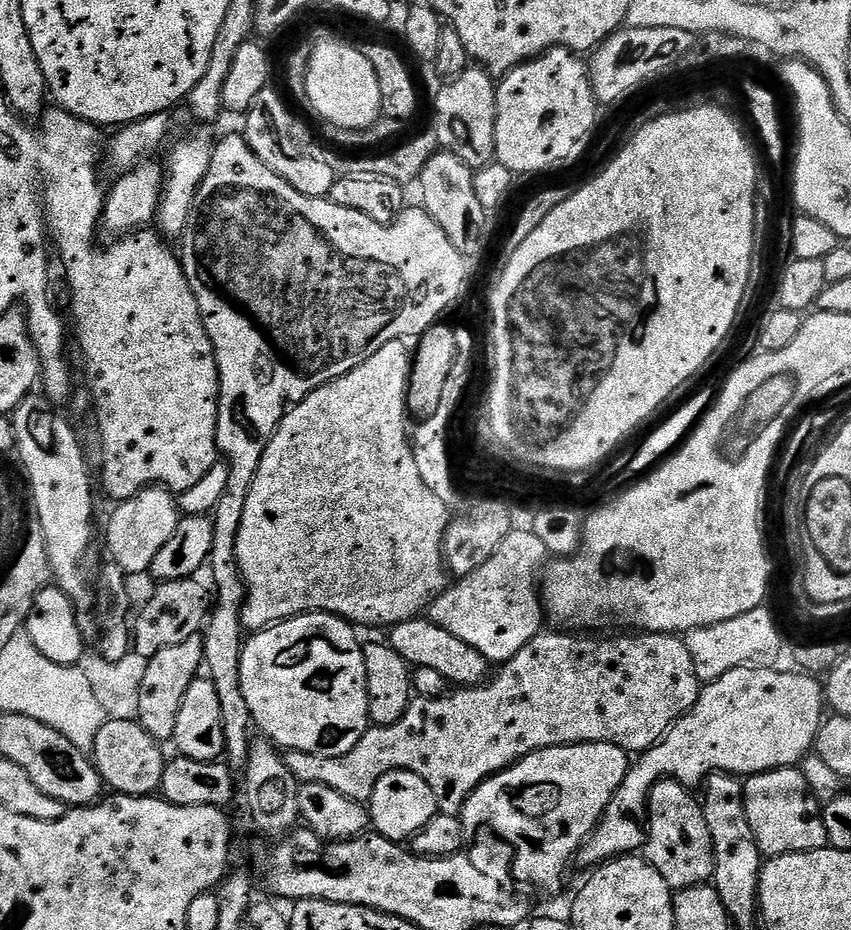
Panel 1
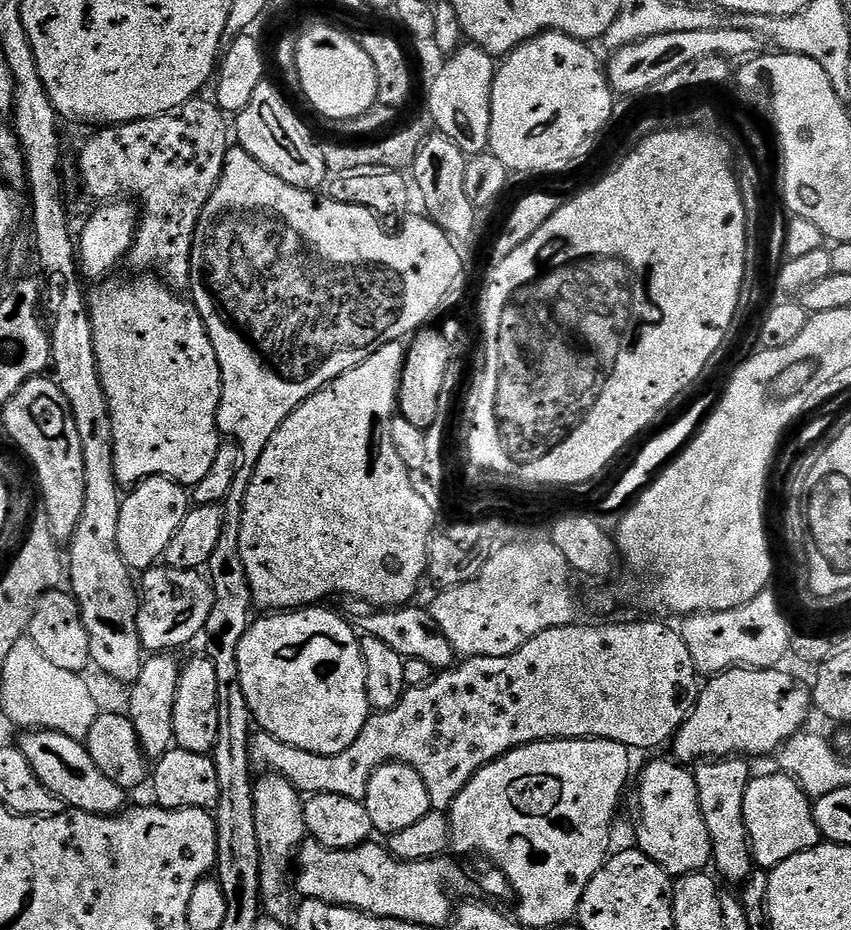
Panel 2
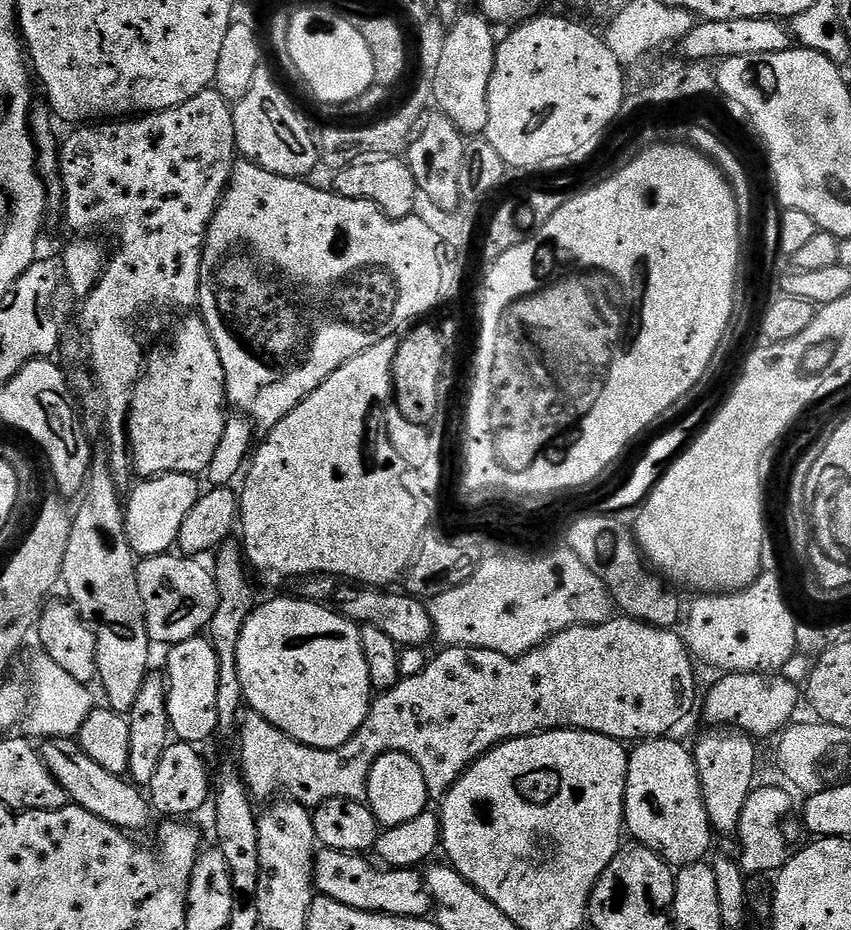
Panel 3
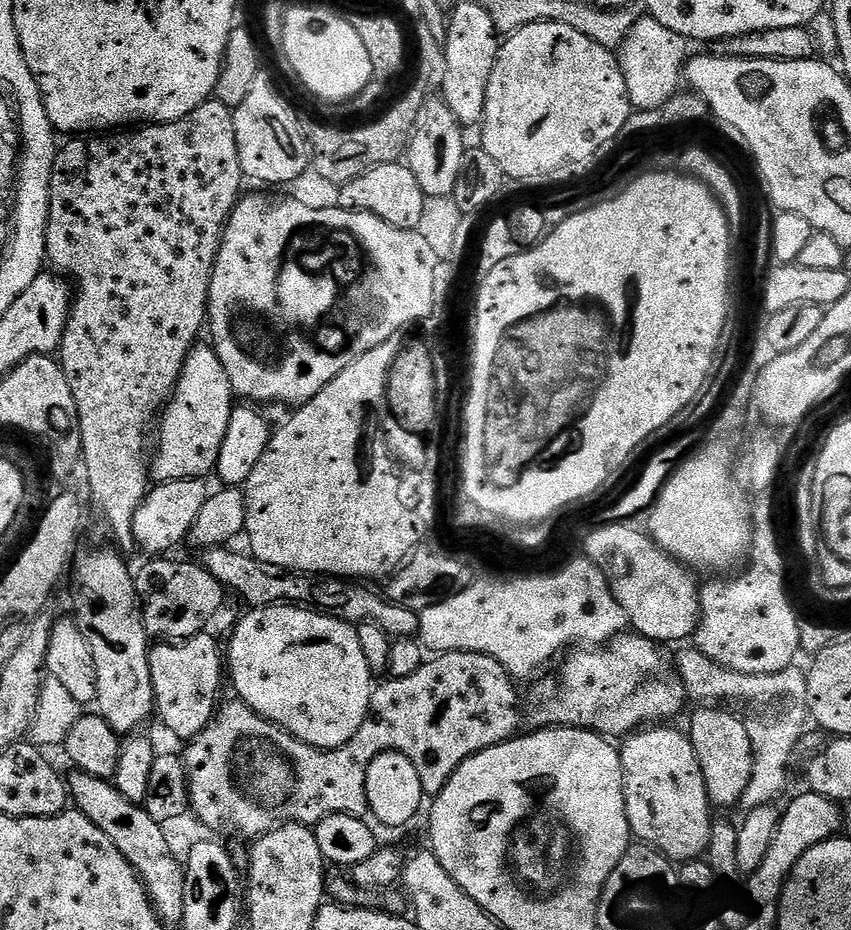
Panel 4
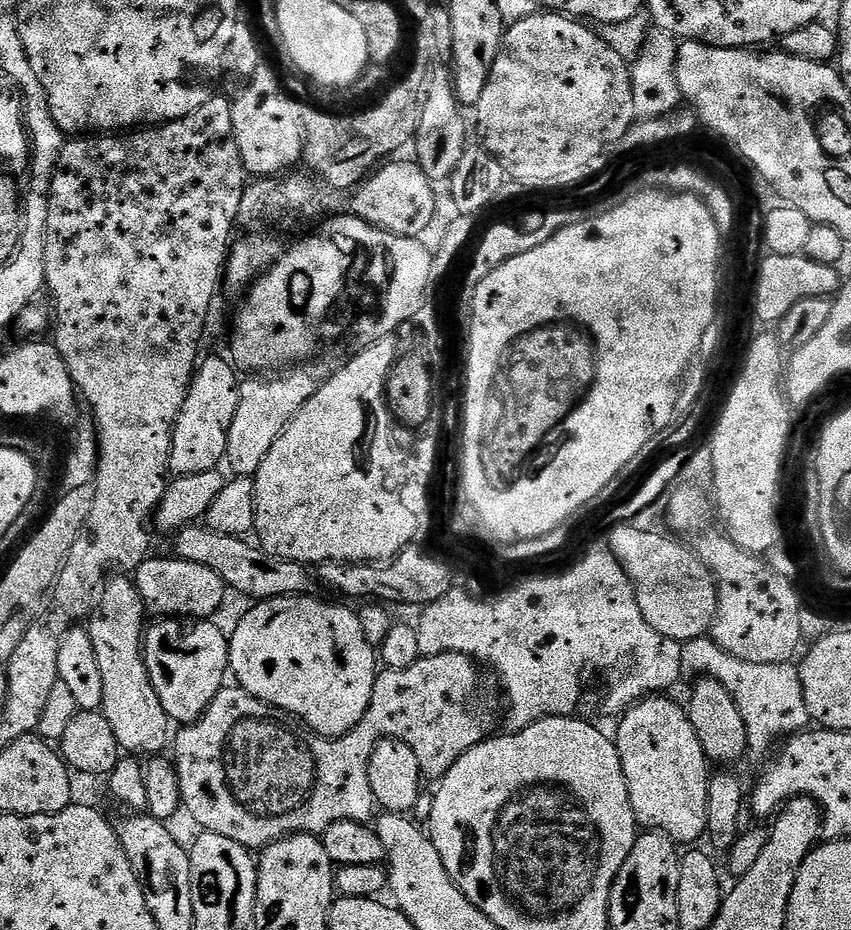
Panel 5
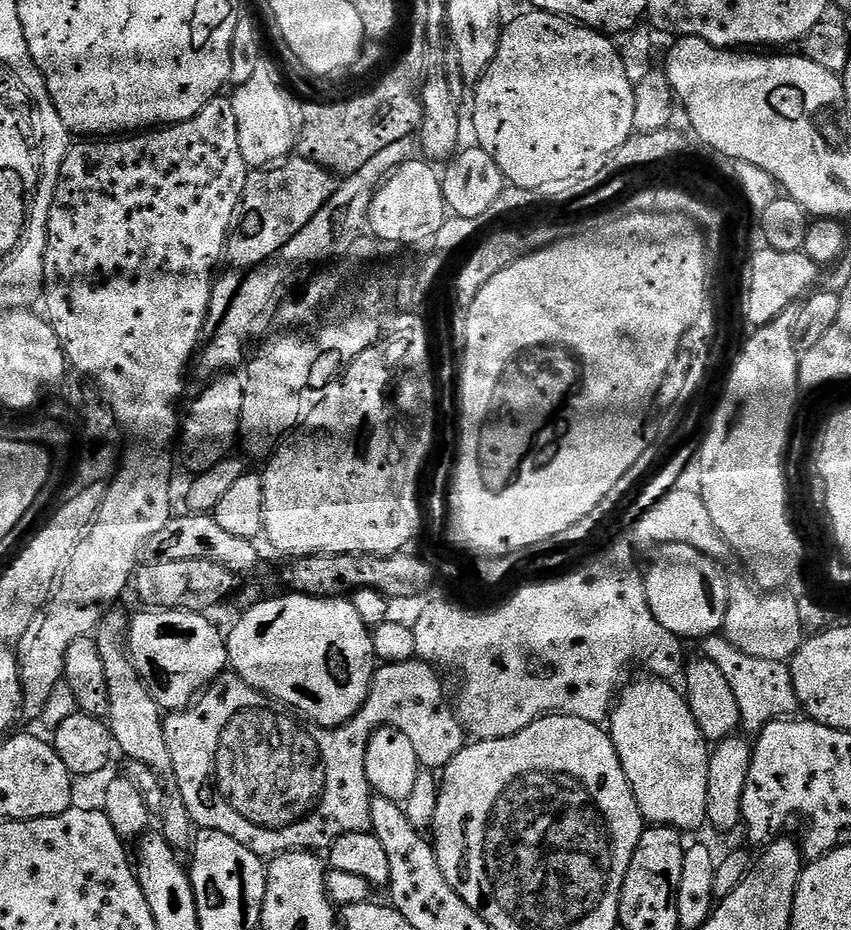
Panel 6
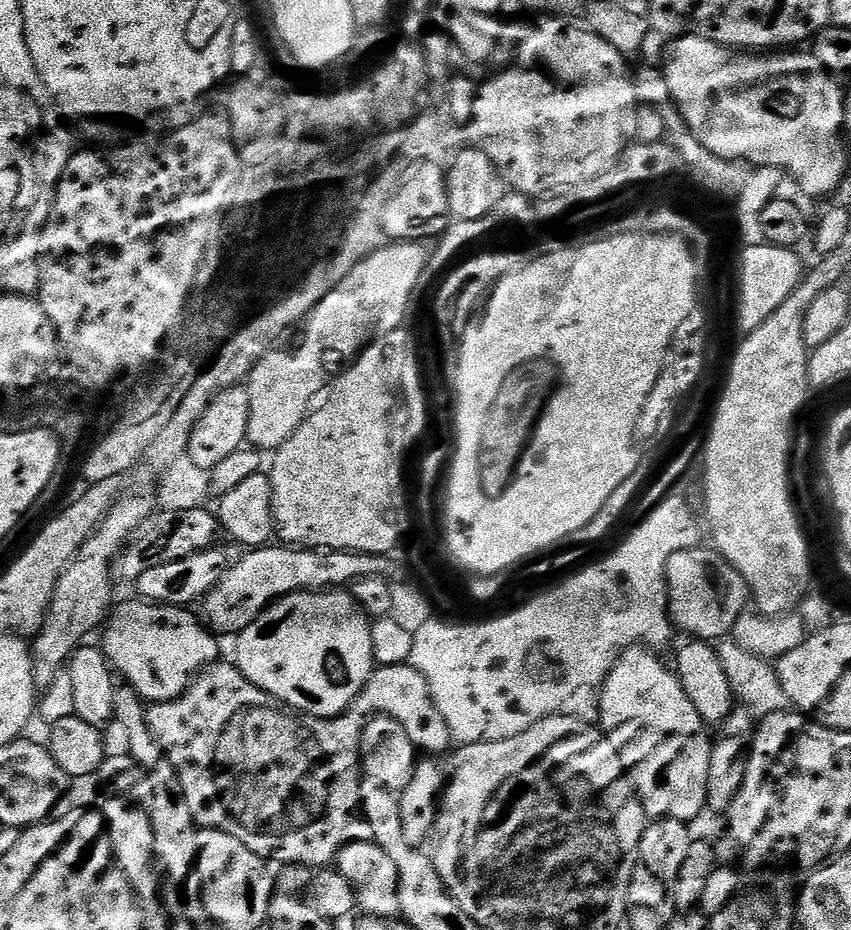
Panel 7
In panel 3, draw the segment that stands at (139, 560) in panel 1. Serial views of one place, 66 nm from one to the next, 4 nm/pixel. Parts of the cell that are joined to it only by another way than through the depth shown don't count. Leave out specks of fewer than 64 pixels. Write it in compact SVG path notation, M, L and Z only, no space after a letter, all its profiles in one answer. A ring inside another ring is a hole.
M166 474L139 481L140 485L127 494L124 504L124 529L126 538L137 557L163 556L173 551L178 530L186 522L186 514L194 510L202 495L201 481L190 474Z

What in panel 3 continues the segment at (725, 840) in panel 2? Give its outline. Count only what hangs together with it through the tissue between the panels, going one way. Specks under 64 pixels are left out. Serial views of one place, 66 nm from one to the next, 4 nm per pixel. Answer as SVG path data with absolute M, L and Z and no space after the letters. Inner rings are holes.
M712 726L700 736L694 747L702 802L706 806L713 833L732 836L742 818L742 806L750 798L756 780L756 744L753 737L724 726Z

